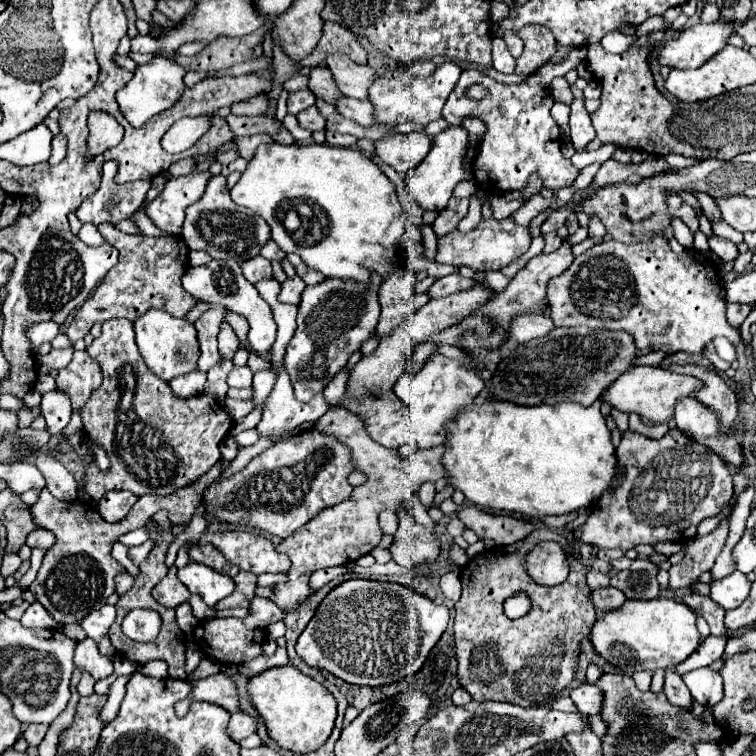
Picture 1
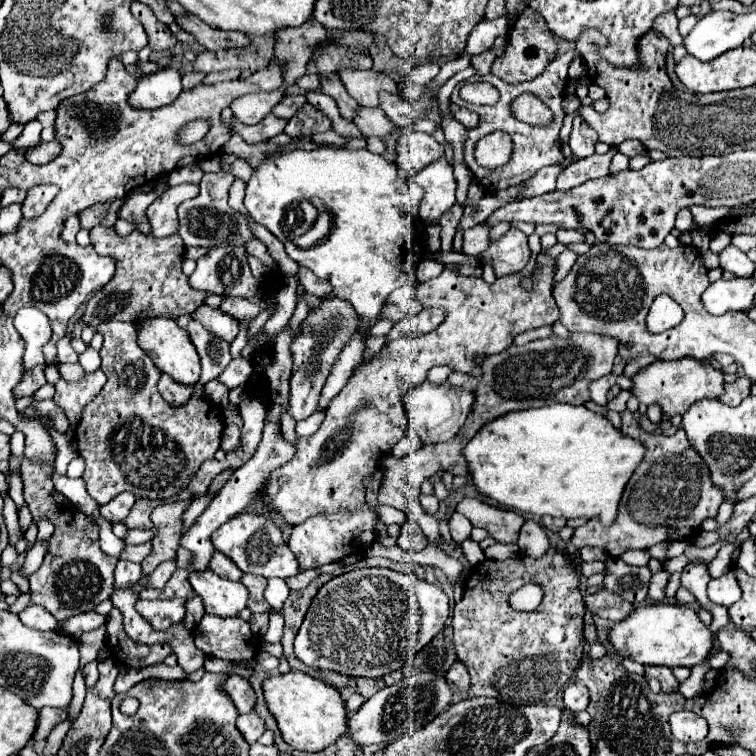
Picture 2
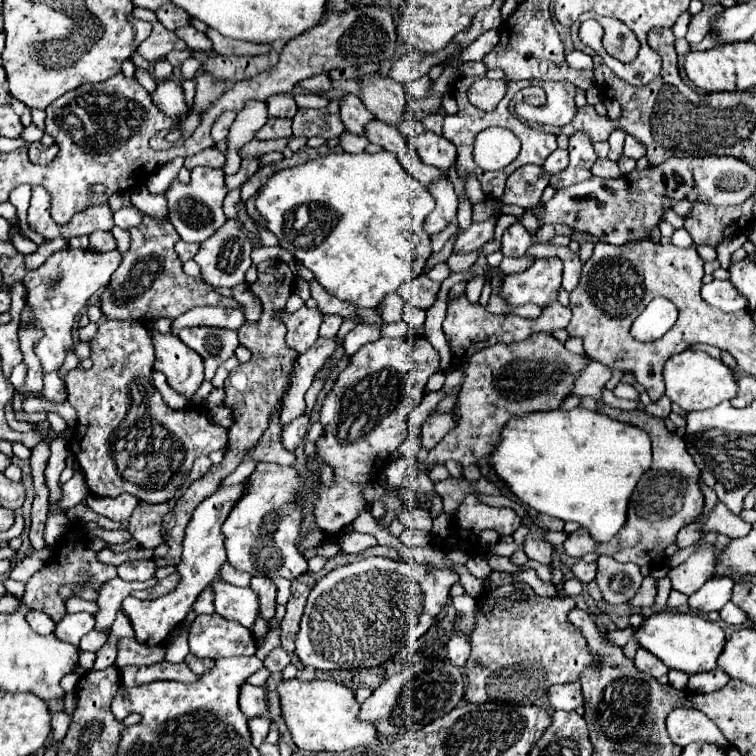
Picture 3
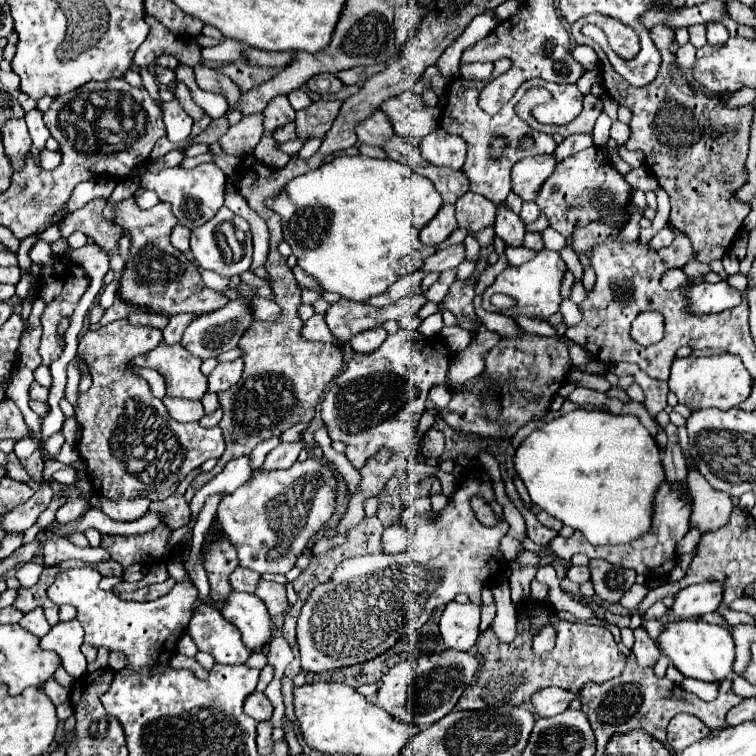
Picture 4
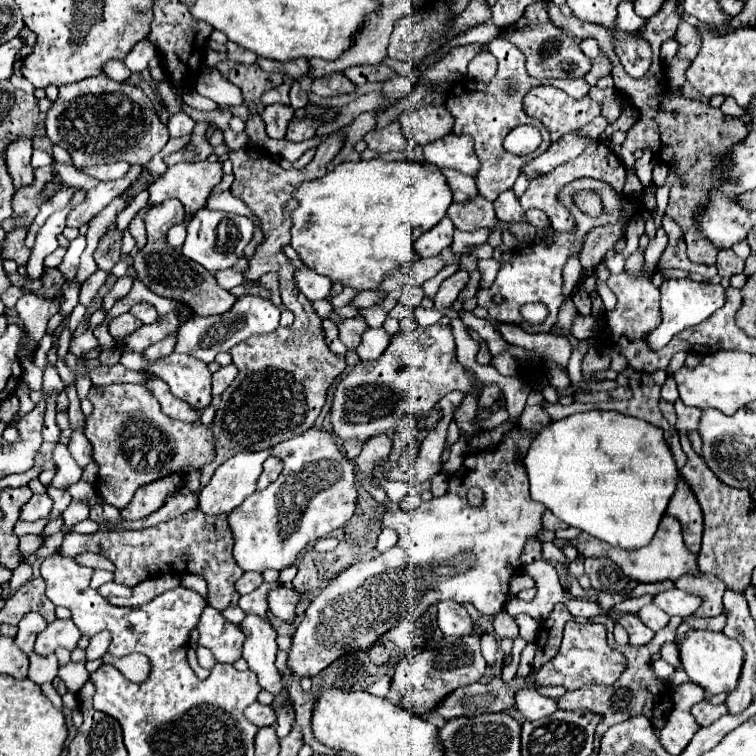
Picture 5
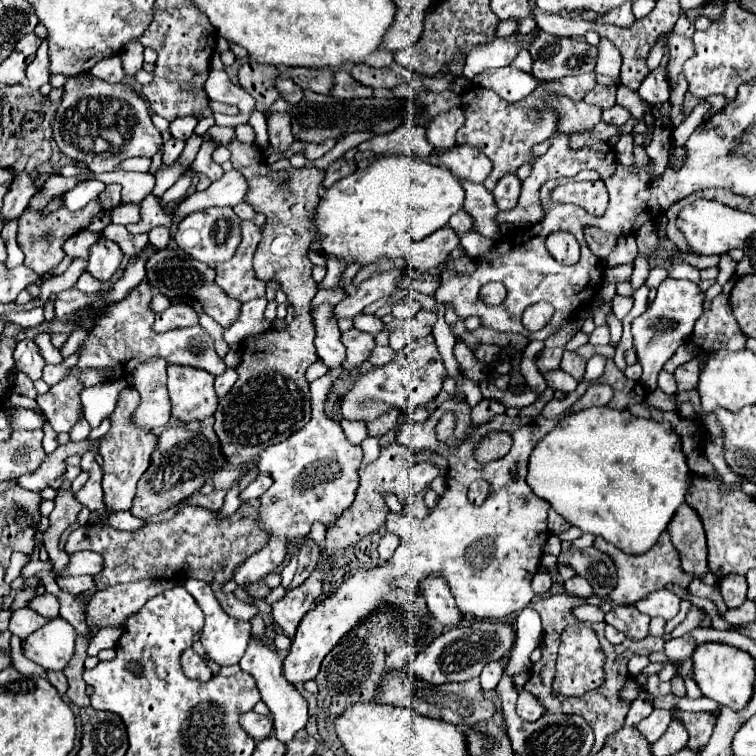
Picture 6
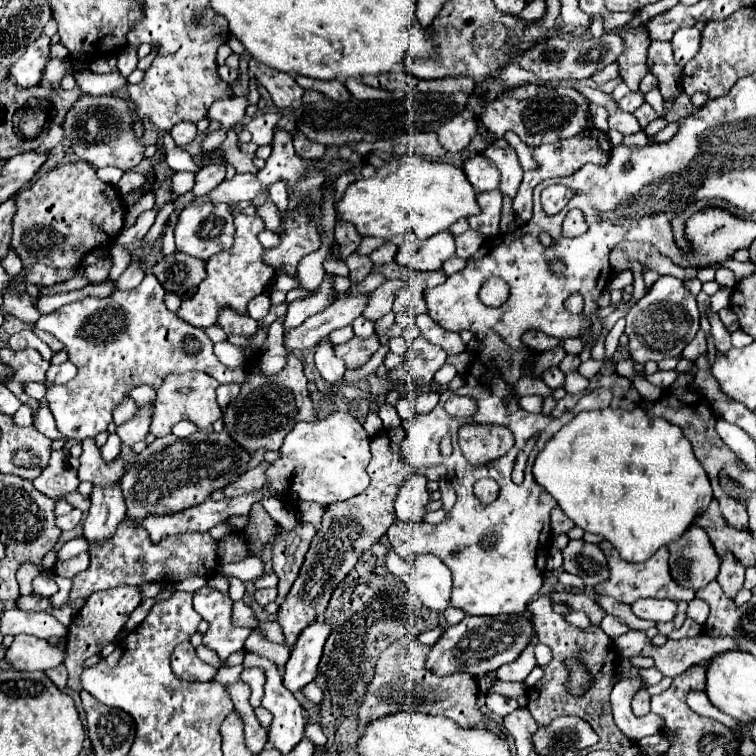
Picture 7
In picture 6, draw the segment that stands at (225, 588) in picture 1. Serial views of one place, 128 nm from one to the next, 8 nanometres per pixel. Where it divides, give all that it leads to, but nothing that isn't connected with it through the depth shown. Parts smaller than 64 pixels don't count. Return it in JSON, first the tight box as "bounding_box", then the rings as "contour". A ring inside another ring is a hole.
{"bounding_box":[240,638,308,744],"contour":[[[250,638],[248,650],[240,660],[240,668],[244,672],[248,672],[256,680],[256,686],[258,686],[258,690],[262,694],[262,700],[268,706],[268,710],[272,714],[272,720],[274,720],[274,736],[284,744],[290,742],[294,732],[302,730],[306,726],[306,722],[308,722],[308,704],[302,698],[302,694],[294,688],[294,684],[290,684],[284,678],[284,674],[282,674],[282,658],[278,656],[278,652],[264,646],[258,638]]]}

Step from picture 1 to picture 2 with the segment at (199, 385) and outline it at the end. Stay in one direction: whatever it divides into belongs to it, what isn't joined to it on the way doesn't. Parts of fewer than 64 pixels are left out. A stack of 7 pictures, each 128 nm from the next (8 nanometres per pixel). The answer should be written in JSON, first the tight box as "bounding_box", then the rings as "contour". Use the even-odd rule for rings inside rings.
{"bounding_box":[158,374,194,406],"contour":[[[162,374],[158,390],[164,396],[164,400],[168,400],[172,406],[182,406],[182,404],[186,404],[190,400],[190,396],[194,392],[194,386],[176,384],[168,374]]]}

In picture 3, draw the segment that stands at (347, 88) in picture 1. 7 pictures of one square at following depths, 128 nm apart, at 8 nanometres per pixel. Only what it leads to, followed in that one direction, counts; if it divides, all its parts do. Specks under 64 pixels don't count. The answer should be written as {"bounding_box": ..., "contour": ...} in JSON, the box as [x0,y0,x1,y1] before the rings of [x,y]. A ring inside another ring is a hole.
{"bounding_box":[358,74,406,126],"contour":[[[374,74],[370,78],[358,78],[358,82],[358,98],[378,120],[394,126],[398,126],[404,120],[406,98],[402,84],[380,74]]]}

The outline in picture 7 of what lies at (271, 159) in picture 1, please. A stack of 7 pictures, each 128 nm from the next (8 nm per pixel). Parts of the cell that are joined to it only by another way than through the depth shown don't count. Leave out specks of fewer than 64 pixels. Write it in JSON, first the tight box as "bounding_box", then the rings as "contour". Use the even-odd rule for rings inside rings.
{"bounding_box":[334,154,480,247],"contour":[[[410,154],[380,166],[370,178],[358,178],[352,182],[334,204],[334,210],[338,222],[354,224],[360,236],[384,238],[397,247],[402,244],[406,232],[414,232],[418,240],[426,240],[448,230],[458,218],[480,214],[476,192],[460,168]]]}

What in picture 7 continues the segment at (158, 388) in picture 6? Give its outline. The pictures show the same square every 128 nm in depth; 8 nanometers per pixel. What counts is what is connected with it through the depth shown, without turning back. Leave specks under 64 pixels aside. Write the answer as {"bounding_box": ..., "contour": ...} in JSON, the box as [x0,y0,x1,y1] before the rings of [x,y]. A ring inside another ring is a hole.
{"bounding_box":[116,404,152,446],"contour":[[[152,404],[138,408],[138,412],[134,414],[132,420],[120,424],[116,428],[116,434],[120,436],[120,440],[128,446],[144,440],[150,432],[150,420],[152,420]]]}

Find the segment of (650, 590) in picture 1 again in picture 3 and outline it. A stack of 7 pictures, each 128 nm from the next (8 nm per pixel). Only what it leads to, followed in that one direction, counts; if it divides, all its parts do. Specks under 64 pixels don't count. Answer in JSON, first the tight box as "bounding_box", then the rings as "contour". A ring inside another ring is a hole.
{"bounding_box":[596,556,642,604],"contour":[[[610,556],[598,558],[596,582],[602,590],[602,598],[608,604],[624,604],[634,598],[642,584],[642,574],[636,564],[620,564]]]}

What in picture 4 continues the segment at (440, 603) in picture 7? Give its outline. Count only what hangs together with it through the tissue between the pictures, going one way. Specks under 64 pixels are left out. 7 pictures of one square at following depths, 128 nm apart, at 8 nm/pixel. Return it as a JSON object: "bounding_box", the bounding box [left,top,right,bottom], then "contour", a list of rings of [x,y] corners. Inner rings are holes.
{"bounding_box":[440,602,480,652],"contour":[[[450,602],[440,618],[440,634],[448,648],[468,652],[480,634],[480,606]]]}

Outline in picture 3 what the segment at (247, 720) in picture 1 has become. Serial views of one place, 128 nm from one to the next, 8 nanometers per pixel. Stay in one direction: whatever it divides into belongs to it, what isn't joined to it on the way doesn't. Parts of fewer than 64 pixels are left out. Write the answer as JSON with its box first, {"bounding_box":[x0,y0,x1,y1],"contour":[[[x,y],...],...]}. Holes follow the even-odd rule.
{"bounding_box":[248,718,270,748],"contour":[[[250,718],[248,720],[248,726],[250,726],[250,734],[252,734],[252,744],[258,748],[266,736],[268,736],[268,726],[270,726],[270,720],[268,718]]]}

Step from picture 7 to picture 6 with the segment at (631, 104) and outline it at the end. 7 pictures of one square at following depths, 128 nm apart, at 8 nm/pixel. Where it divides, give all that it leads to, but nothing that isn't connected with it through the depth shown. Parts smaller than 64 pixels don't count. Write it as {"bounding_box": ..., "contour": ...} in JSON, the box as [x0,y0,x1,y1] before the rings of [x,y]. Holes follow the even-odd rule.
{"bounding_box":[602,104,630,126],"contour":[[[618,104],[602,112],[602,122],[612,124],[612,126],[622,126],[622,124],[626,124],[628,120],[630,120],[628,110],[626,110],[626,108],[622,108],[622,106],[618,106]]]}

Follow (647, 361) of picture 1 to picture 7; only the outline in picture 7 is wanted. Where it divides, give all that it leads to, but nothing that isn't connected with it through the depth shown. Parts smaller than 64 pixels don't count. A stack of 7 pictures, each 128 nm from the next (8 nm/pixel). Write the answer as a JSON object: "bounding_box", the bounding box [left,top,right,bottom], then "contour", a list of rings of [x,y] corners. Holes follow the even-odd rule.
{"bounding_box":[532,406,712,562],"contour":[[[640,406],[634,410],[602,408],[576,414],[536,456],[532,474],[576,526],[604,536],[628,562],[644,562],[660,546],[678,540],[712,500],[710,480],[682,430],[664,418],[648,416]]]}

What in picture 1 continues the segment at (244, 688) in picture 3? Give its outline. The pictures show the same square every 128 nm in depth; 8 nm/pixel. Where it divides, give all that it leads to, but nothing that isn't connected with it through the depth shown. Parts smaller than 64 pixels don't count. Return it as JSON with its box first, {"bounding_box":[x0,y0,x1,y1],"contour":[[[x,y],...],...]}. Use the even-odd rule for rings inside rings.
{"bounding_box":[174,674,238,716],"contour":[[[214,674],[214,676],[200,678],[200,680],[188,680],[188,682],[192,686],[192,692],[190,692],[188,698],[175,704],[174,708],[177,716],[186,715],[193,700],[218,704],[228,712],[238,710],[238,694],[236,694],[234,680],[230,676]]]}

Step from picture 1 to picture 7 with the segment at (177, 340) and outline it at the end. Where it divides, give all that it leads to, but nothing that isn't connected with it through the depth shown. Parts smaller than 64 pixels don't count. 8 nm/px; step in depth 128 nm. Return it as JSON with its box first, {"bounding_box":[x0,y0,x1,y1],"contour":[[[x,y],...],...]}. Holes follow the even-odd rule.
{"bounding_box":[150,372,222,436],"contour":[[[188,372],[188,374],[172,374],[164,380],[164,384],[156,390],[156,402],[154,402],[154,418],[150,432],[154,436],[166,436],[170,434],[172,426],[180,420],[190,420],[198,428],[208,428],[212,422],[222,418],[222,410],[216,404],[216,388],[218,380],[208,376],[206,372]],[[188,388],[188,392],[182,392]]]}

